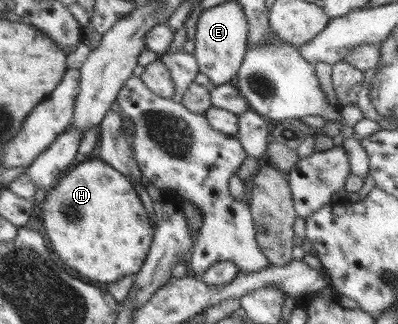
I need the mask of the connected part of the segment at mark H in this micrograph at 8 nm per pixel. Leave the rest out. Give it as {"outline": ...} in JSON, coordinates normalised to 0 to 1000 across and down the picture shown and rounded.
{"outline":[[[251,485],[198,488],[101,633],[136,778],[206,855],[274,877],[352,836],[389,704],[324,549]]]}

